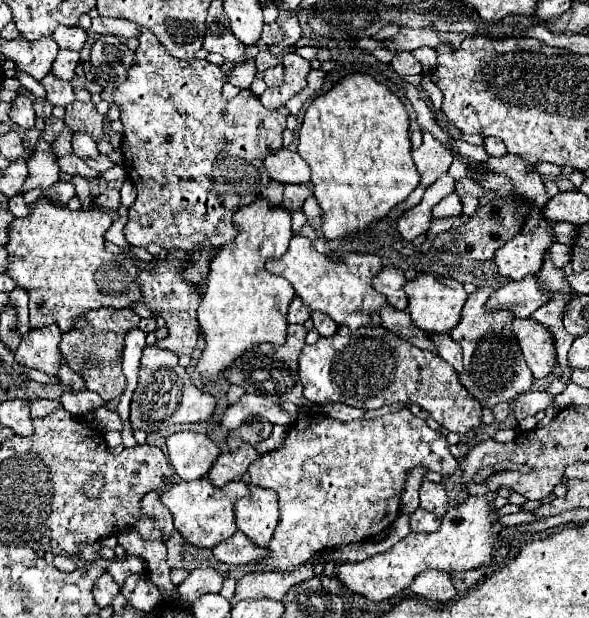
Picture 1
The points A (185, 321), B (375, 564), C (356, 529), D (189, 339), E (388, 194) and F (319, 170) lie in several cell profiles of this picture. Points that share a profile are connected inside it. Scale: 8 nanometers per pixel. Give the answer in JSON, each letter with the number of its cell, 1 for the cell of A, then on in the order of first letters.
{"A":1,"B":2,"C":3,"D":1,"E":4,"F":4}

